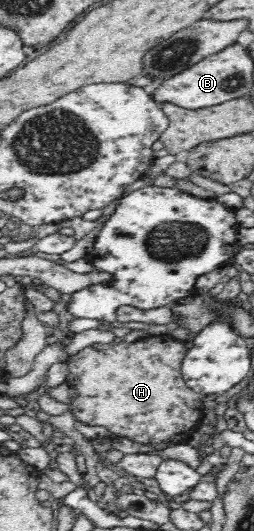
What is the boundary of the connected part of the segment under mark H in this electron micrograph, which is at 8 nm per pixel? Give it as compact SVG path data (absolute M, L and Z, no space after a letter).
M168 333L150 335L136 343L112 342L102 346L88 345L69 355L64 361L68 366L67 382L74 388L71 408L76 419L106 429L110 439L126 438L142 446L186 441L204 424L202 398L204 393L194 391L182 375L181 365L188 353L185 342L175 340Z

